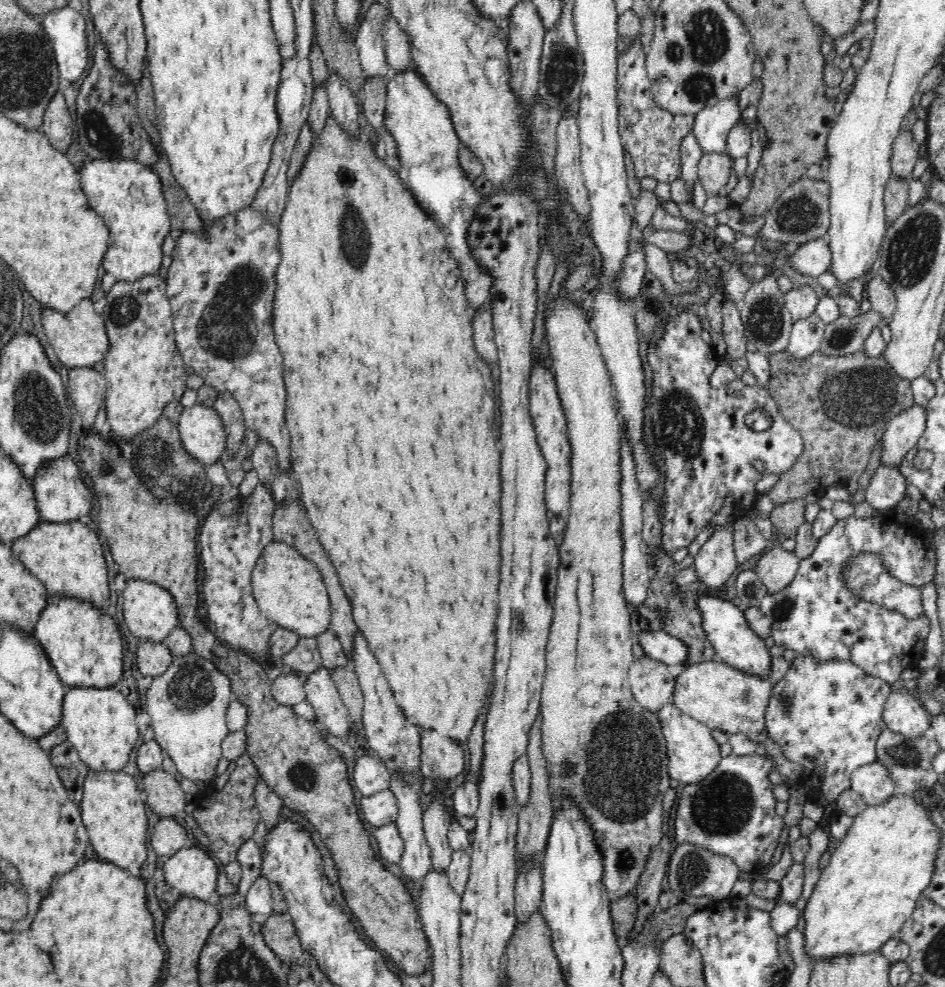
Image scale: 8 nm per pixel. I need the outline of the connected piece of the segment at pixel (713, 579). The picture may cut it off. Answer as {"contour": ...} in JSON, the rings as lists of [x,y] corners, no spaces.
{"contour":[[[731,524],[725,528],[713,528],[708,540],[694,557],[696,582],[702,584],[707,594],[722,590],[724,583],[739,566],[734,557]]]}

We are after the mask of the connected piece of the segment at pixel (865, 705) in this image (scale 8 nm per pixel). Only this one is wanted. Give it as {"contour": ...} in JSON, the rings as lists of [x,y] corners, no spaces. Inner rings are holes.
{"contour":[[[799,655],[794,661],[791,662],[791,666],[788,669],[788,672],[780,679],[777,680],[777,683],[774,685],[774,688],[771,690],[769,705],[766,707],[765,712],[765,725],[770,738],[773,738],[778,744],[780,744],[784,756],[790,762],[798,762],[798,764],[804,765],[804,775],[803,778],[800,778],[798,785],[807,787],[812,797],[815,799],[817,793],[821,792],[824,795],[824,798],[827,798],[828,801],[838,798],[838,794],[842,794],[844,790],[851,788],[850,778],[852,773],[861,766],[866,764],[872,764],[877,760],[877,740],[882,731],[887,728],[886,723],[882,720],[883,710],[888,698],[888,695],[891,693],[890,684],[880,677],[872,677],[866,674],[864,669],[858,667],[856,664],[853,664],[850,660],[840,661],[840,660],[830,660],[830,661],[819,661],[812,656],[803,656]],[[818,666],[826,666],[830,670],[830,680],[826,682],[820,682],[820,678],[816,678],[816,672],[814,678],[810,678],[810,670],[816,670]]]}

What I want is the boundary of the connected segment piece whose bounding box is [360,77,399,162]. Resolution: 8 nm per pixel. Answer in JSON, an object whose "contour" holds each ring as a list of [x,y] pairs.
{"contour":[[[374,77],[364,83],[360,97],[363,101],[363,114],[368,119],[370,126],[374,128],[376,134],[384,140],[385,153],[388,157],[398,161],[397,142],[386,130],[384,124],[385,98],[387,82],[389,77]]]}

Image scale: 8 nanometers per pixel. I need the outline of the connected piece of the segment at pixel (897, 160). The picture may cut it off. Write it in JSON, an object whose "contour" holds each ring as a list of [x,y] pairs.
{"contour":[[[912,131],[899,132],[899,135],[894,139],[890,158],[892,178],[898,178],[899,180],[912,179],[914,164],[921,157],[920,145],[914,141]]]}

